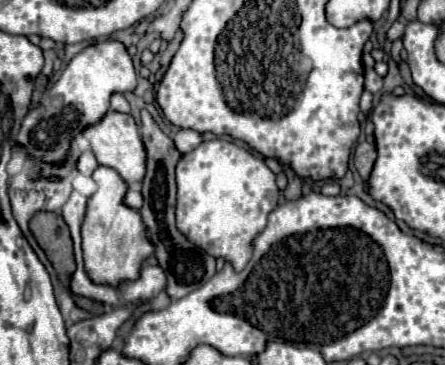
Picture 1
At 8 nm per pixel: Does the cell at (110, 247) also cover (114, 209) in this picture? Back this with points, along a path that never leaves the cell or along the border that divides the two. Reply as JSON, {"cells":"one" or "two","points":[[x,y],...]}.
{"cells":"one","points":[[107,226]]}

